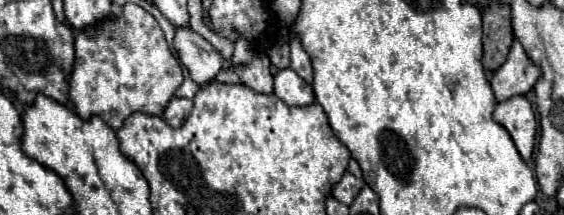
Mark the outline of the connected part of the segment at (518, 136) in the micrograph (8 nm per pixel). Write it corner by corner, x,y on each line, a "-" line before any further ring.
513,96
505,102
499,102
493,112
493,120
509,132
519,154
529,160
537,134
537,120
531,102
525,96

